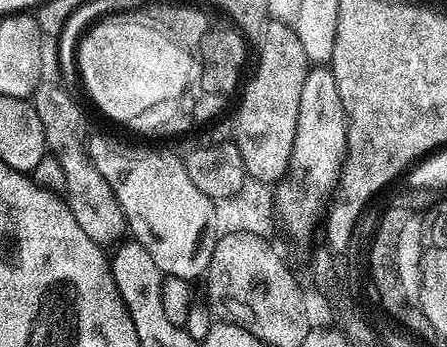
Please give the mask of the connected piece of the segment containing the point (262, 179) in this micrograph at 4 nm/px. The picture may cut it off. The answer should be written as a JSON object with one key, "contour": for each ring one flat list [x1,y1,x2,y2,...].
{"contour":[[283,21,269,23,262,52,262,63,258,65,255,75,246,80,241,91,243,100,240,101,239,107,237,106,235,116,235,143,239,146,241,161,247,170,247,179,259,185,274,185,287,171,294,130,297,127,301,85,305,85,309,64,305,49,301,49,301,41,295,35,294,26]]}

